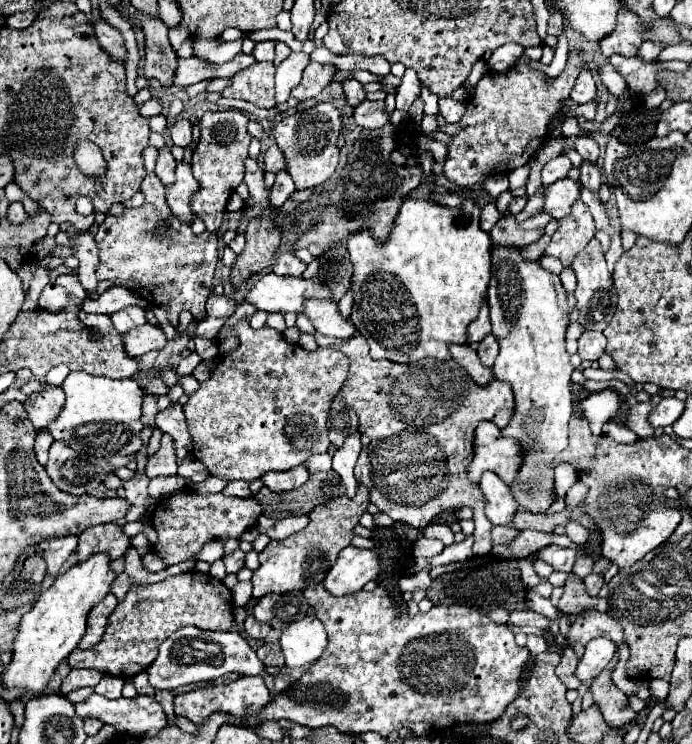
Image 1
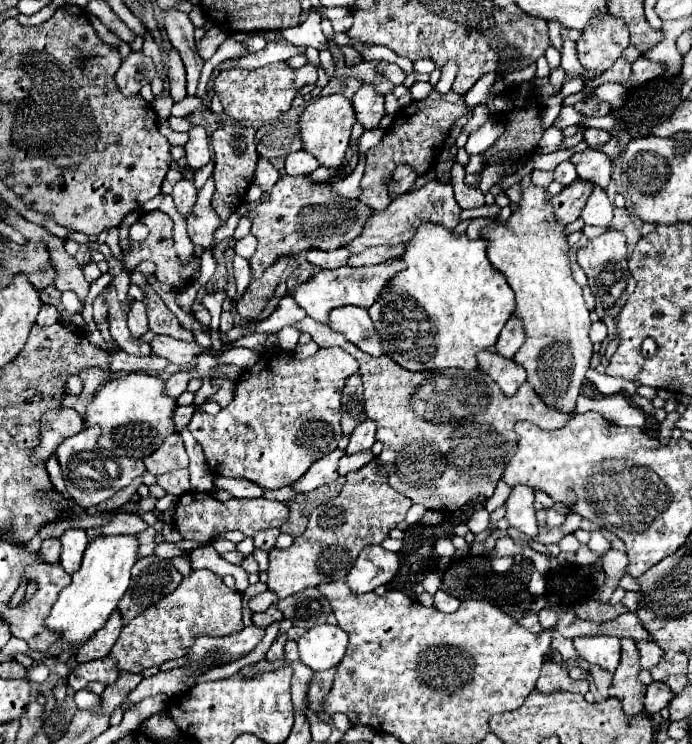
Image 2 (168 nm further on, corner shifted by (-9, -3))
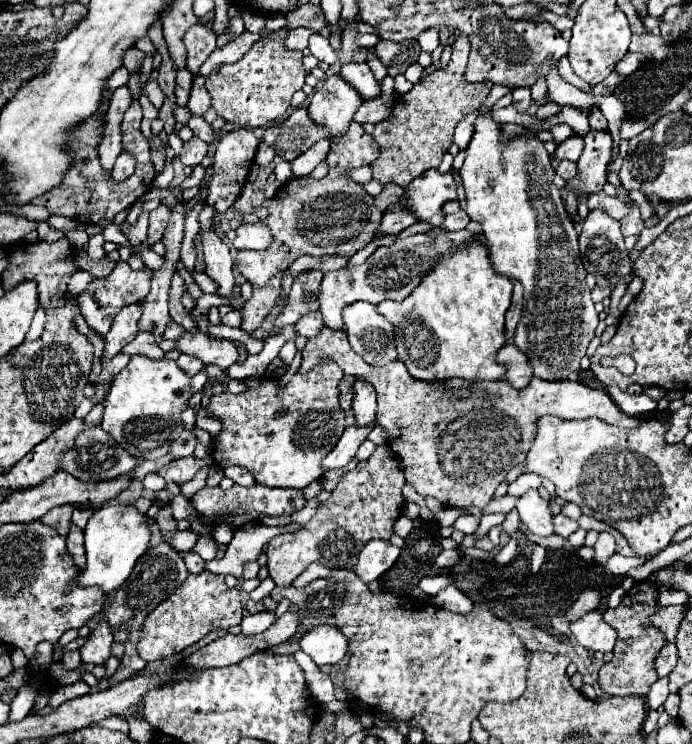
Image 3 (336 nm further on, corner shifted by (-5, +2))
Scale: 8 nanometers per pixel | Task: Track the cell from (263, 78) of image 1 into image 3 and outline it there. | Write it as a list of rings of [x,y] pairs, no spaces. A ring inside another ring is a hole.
[[[280,30],[272,36],[260,38],[242,60],[234,64],[222,64],[220,68],[212,70],[206,78],[206,88],[212,98],[212,108],[226,120],[234,122],[236,126],[272,126],[278,122],[286,110],[290,108],[292,94],[304,86],[304,66],[302,66],[302,52],[290,50],[276,50],[280,46],[280,38],[284,38],[286,30]]]

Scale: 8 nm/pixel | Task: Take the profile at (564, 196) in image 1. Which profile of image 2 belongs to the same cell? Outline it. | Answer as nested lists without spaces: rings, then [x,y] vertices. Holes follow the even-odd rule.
[[[596,185],[586,207],[582,209],[582,219],[586,225],[600,225],[600,227],[608,227],[612,217],[614,217],[614,205],[608,201],[606,193]]]

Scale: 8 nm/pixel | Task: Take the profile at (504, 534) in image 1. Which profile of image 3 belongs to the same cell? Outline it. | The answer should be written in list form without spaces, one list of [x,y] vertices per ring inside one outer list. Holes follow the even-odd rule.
[[[564,514],[554,516],[554,532],[560,534],[562,538],[568,538],[572,532],[578,530],[578,522],[572,518],[566,518]]]

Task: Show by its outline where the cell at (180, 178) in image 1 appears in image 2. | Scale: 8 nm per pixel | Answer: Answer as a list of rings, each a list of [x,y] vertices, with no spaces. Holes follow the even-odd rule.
[[[212,177],[206,181],[204,189],[198,191],[198,199],[194,205],[194,211],[188,215],[188,235],[194,245],[202,249],[212,249],[214,243],[214,231],[222,225],[218,215],[212,211],[212,195],[214,195],[214,181]]]

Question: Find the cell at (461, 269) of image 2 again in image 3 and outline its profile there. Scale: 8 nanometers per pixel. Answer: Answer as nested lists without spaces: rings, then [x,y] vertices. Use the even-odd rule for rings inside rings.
[[[478,240],[474,242],[464,242],[462,246],[452,246],[448,250],[448,254],[442,254],[434,268],[424,274],[422,282],[414,288],[414,292],[404,298],[402,302],[396,302],[396,300],[384,300],[380,302],[376,308],[378,312],[394,326],[394,340],[396,340],[396,352],[398,352],[398,358],[406,364],[408,372],[414,376],[414,378],[420,378],[420,380],[446,380],[446,378],[454,378],[454,376],[460,376],[460,378],[466,378],[466,380],[474,380],[474,378],[482,378],[482,380],[500,380],[504,376],[504,368],[496,364],[494,356],[496,352],[506,344],[506,338],[504,338],[504,314],[506,310],[510,308],[510,298],[512,298],[512,282],[508,278],[500,278],[494,270],[492,270],[492,264],[488,262],[488,250],[484,250],[484,244],[480,244]]]

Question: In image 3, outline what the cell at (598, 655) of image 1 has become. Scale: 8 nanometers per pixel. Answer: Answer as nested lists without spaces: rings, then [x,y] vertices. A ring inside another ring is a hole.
[[[598,610],[586,614],[584,618],[570,624],[576,644],[590,652],[612,652],[616,642],[616,630],[612,630]]]

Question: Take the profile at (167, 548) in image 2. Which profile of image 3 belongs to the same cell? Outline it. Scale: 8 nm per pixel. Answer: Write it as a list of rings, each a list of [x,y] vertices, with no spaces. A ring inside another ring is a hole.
[[[178,530],[168,544],[170,544],[172,548],[176,548],[178,552],[190,552],[190,550],[194,548],[196,540],[198,540],[198,536],[196,536],[192,530],[186,530],[186,532],[180,532],[180,530]]]

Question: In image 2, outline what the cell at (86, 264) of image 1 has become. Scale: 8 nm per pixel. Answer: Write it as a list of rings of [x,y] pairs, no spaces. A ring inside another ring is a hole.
[[[114,257],[108,261],[108,267],[114,275],[114,281],[108,287],[106,293],[106,303],[108,303],[108,323],[110,323],[110,333],[116,345],[130,353],[130,355],[150,355],[150,343],[136,339],[130,335],[128,325],[126,325],[126,315],[128,315],[128,287],[130,287],[130,273],[120,267],[120,261]]]

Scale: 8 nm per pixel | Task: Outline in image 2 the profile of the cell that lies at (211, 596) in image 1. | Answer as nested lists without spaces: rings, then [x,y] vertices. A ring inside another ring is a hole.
[[[200,569],[184,577],[172,595],[148,607],[130,625],[126,625],[112,647],[110,657],[116,659],[120,671],[142,673],[148,667],[158,667],[170,659],[184,657],[196,637],[224,637],[242,629],[242,595],[226,587],[220,575]]]

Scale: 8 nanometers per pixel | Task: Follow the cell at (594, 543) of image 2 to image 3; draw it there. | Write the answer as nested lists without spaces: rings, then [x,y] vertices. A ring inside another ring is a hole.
[[[600,532],[598,542],[594,544],[594,560],[604,562],[614,552],[614,538],[608,532]]]

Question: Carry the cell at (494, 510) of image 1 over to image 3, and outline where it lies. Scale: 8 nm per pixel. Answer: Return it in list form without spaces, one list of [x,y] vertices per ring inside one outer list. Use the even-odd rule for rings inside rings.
[[[528,490],[518,498],[516,510],[520,514],[520,522],[536,536],[550,536],[554,534],[552,528],[552,512],[550,502],[542,500],[536,490]]]

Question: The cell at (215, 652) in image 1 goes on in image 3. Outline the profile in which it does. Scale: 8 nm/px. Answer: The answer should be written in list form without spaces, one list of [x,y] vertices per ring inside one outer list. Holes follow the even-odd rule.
[[[260,612],[260,614],[254,614],[254,616],[244,616],[242,626],[240,626],[240,634],[244,634],[244,636],[260,634],[266,628],[270,628],[272,624],[274,624],[274,614],[272,612]]]

